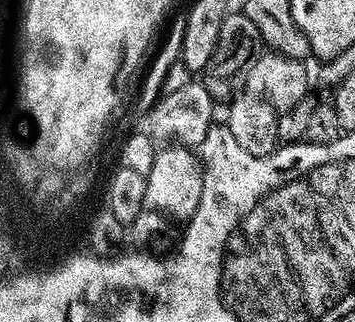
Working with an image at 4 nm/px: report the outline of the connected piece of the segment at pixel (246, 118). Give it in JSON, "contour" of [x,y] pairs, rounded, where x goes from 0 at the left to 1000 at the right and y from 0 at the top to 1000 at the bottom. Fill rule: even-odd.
{"contour":[[[766,158],[738,161],[718,208],[696,220],[696,245],[685,270],[642,317],[645,366],[639,385],[662,444],[685,457],[685,469],[707,469],[713,488],[752,488],[783,460],[780,398],[792,373],[856,307],[873,286],[854,189],[803,177]]]}

